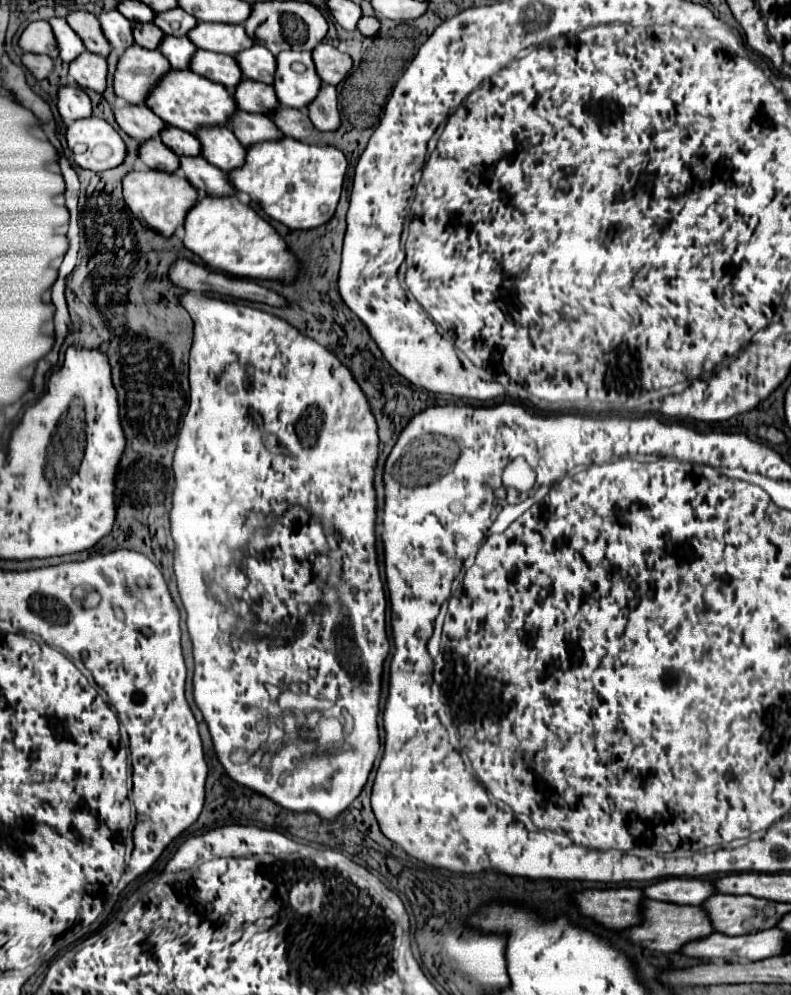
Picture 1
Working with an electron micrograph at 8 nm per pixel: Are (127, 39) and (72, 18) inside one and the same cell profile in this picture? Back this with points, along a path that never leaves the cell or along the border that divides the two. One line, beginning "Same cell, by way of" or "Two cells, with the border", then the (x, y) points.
Two cells, with the border (97, 14), (99, 24), (101, 25), (102, 33), (105, 35), (106, 41), (109, 42), (110, 48)

